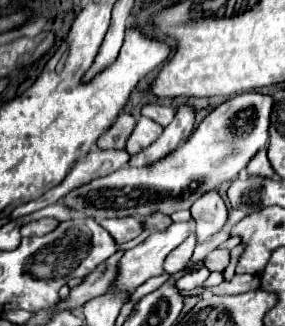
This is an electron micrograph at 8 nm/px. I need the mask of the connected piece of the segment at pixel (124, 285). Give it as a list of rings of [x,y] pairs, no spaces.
[[[192,221],[170,223],[164,231],[150,233],[140,245],[126,251],[120,259],[120,271],[114,289],[130,291],[154,275],[162,275],[162,263],[192,233]]]

